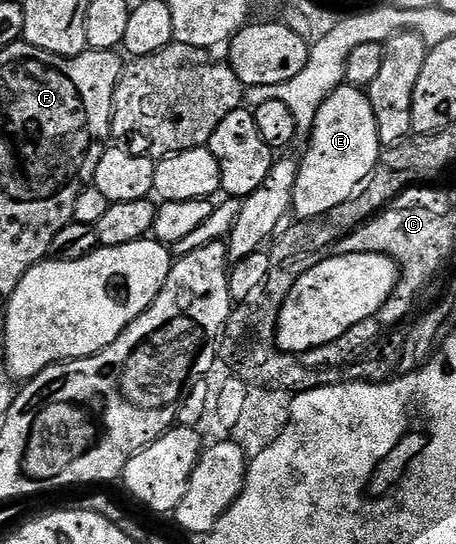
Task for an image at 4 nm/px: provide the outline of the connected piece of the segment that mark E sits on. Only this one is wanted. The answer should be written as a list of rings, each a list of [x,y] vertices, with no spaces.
[[[350,86],[333,90],[333,94],[321,102],[321,110],[317,110],[317,118],[306,144],[307,153],[299,160],[291,207],[300,221],[307,222],[313,216],[311,208],[319,204],[320,213],[323,214],[333,210],[354,197],[361,185],[370,180],[372,172],[380,167],[377,118],[373,118],[373,106],[369,106],[366,91]]]

